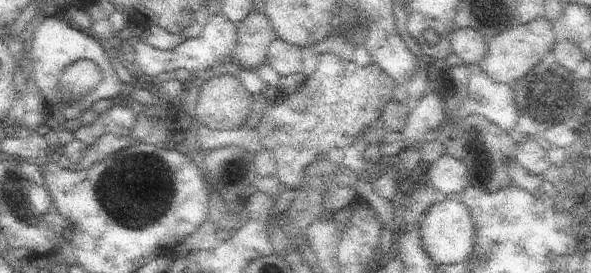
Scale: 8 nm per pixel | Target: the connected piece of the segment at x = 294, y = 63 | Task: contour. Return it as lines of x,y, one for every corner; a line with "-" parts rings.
275,39
269,43
267,51
267,65
279,75
279,77
289,77
295,73
303,71
301,63
301,51
297,45
285,43
281,39

